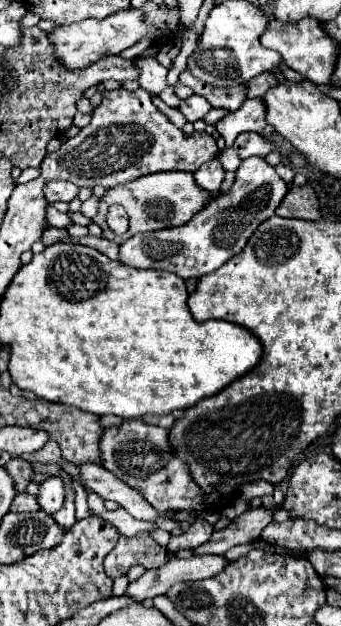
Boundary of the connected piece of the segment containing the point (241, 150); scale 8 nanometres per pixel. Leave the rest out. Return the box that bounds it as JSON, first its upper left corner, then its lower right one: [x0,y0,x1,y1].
[232,133,278,159]

